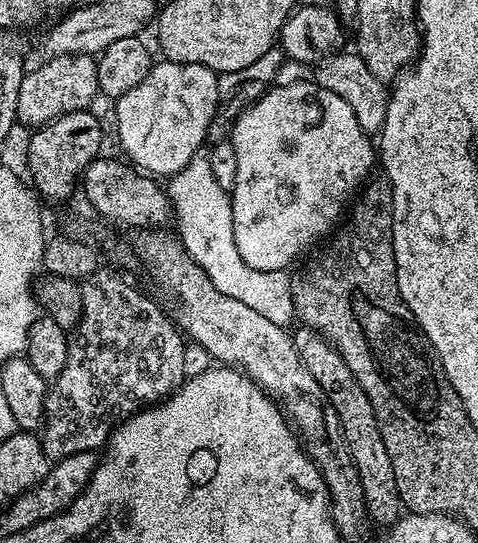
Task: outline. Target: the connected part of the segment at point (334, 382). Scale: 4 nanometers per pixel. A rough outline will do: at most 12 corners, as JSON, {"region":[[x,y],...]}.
{"region":[[322,334],[292,342],[334,407],[377,526],[400,520],[374,407]]}

